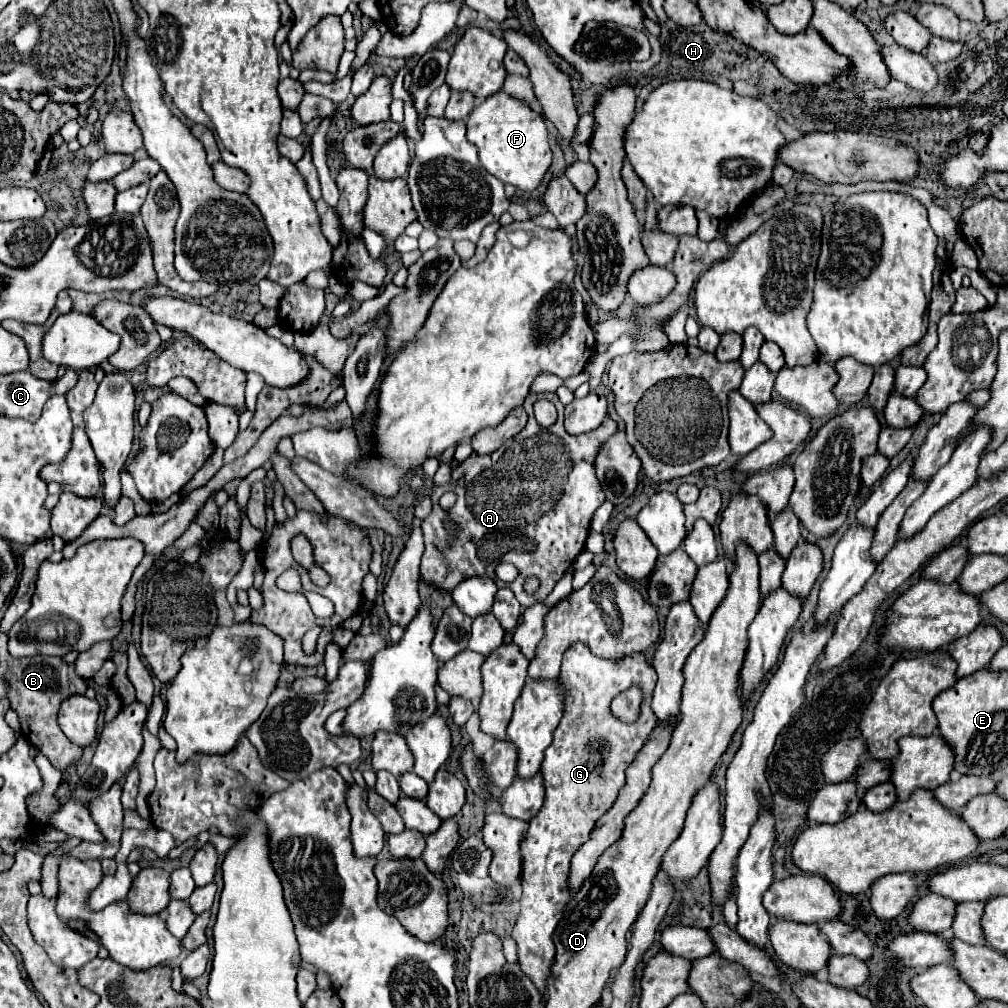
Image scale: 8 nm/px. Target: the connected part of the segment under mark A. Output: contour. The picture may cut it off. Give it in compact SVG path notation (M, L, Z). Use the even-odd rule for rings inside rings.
M530 393L524 401L524 409L528 413L528 425L518 435L510 437L490 455L472 453L452 471L452 479L446 485L436 485L430 493L432 513L422 521L426 549L420 571L422 577L438 589L452 591L464 577L482 575L490 577L498 587L512 589L520 605L530 607L540 603L554 589L584 549L592 515L604 503L604 491L594 473L594 461L600 447L616 433L618 425L614 419L606 417L598 429L586 435L570 435L564 429L564 407L554 393ZM540 397L552 397L552 403L558 407L558 421L550 429L540 427L532 413L532 403ZM462 475L466 475L466 481L458 485ZM446 491L458 495L456 505L448 511L438 505L440 495ZM446 519L458 527L456 539L450 539L444 529ZM502 561L518 567L520 575L516 581L504 583L496 577L494 569ZM528 577L540 579L540 587L534 595L524 591Z

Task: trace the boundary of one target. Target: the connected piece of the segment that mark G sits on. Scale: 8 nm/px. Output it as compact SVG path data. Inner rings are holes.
M576 641L564 651L558 681L564 689L564 713L540 767L546 789L544 805L536 817L530 819L528 833L520 845L524 859L524 893L520 897L518 921L512 931L512 937L518 943L518 963L542 991L546 991L546 973L550 973L554 961L554 943L550 941L550 935L570 899L566 885L570 857L590 837L596 821L614 805L618 791L624 785L624 771L644 747L656 725L650 709L656 671L642 653L630 653L622 657L622 661L602 659ZM632 685L638 685L642 691L640 715L634 723L622 723L610 713L610 703L618 693Z

